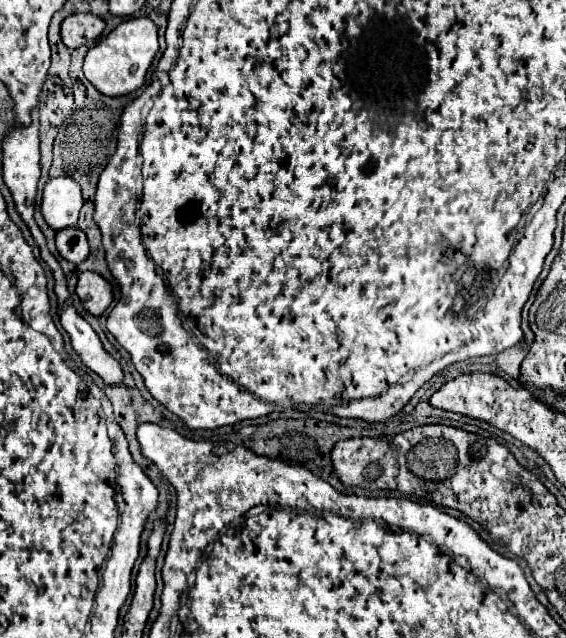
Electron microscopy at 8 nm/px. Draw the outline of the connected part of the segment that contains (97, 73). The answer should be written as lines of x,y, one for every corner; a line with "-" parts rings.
129,18
89,48
83,64
85,78
105,96
125,96
143,86
145,74
159,50
157,26
149,18

